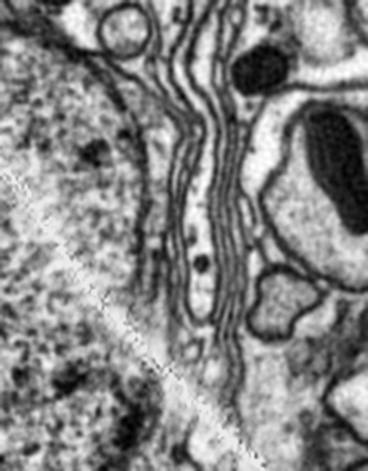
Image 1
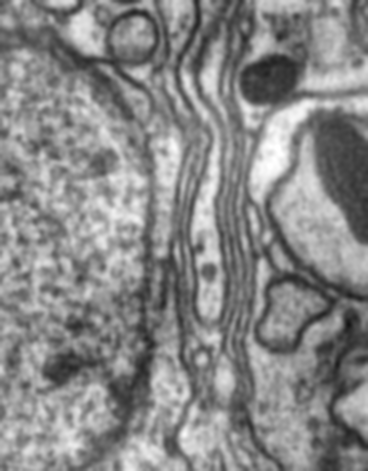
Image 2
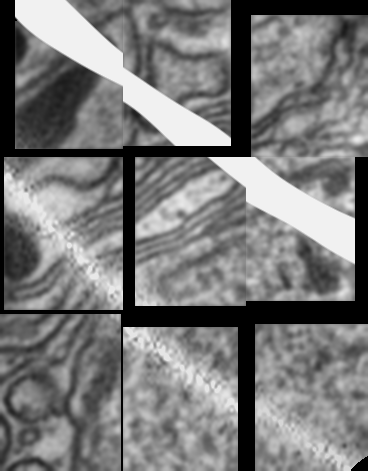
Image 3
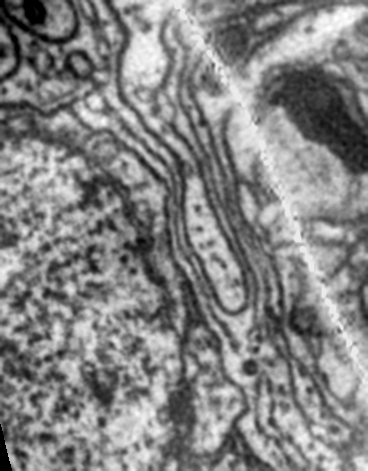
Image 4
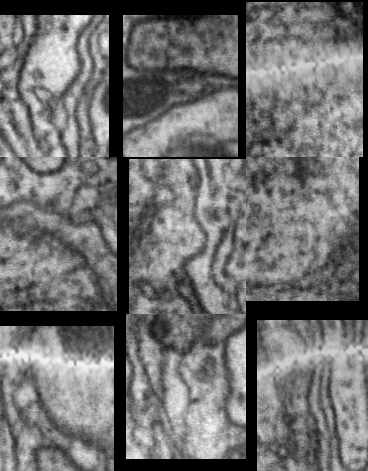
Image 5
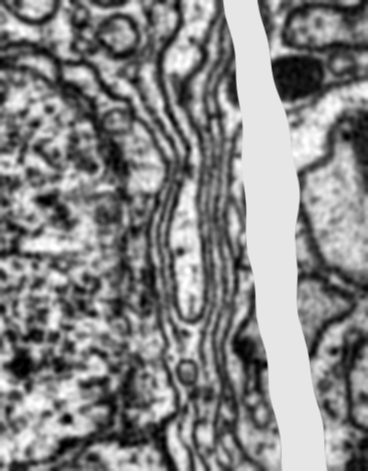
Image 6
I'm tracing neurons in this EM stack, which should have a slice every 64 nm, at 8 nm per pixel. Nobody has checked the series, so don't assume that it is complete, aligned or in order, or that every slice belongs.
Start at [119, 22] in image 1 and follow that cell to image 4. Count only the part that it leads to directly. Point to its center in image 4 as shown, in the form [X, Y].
[79, 64]

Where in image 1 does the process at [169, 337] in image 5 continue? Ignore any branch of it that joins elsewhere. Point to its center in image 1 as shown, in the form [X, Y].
[283, 295]

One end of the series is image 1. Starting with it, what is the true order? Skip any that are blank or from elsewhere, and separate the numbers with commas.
1, 2, 3, 6, 4, 5

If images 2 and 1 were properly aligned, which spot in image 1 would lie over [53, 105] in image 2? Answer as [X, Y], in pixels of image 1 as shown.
[45, 97]

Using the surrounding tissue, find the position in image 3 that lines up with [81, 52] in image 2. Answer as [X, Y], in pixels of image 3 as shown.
[73, 434]

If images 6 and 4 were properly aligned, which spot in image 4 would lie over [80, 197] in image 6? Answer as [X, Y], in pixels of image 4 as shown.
[102, 229]

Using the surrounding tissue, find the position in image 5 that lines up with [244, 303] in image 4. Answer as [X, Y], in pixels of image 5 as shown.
[363, 468]

